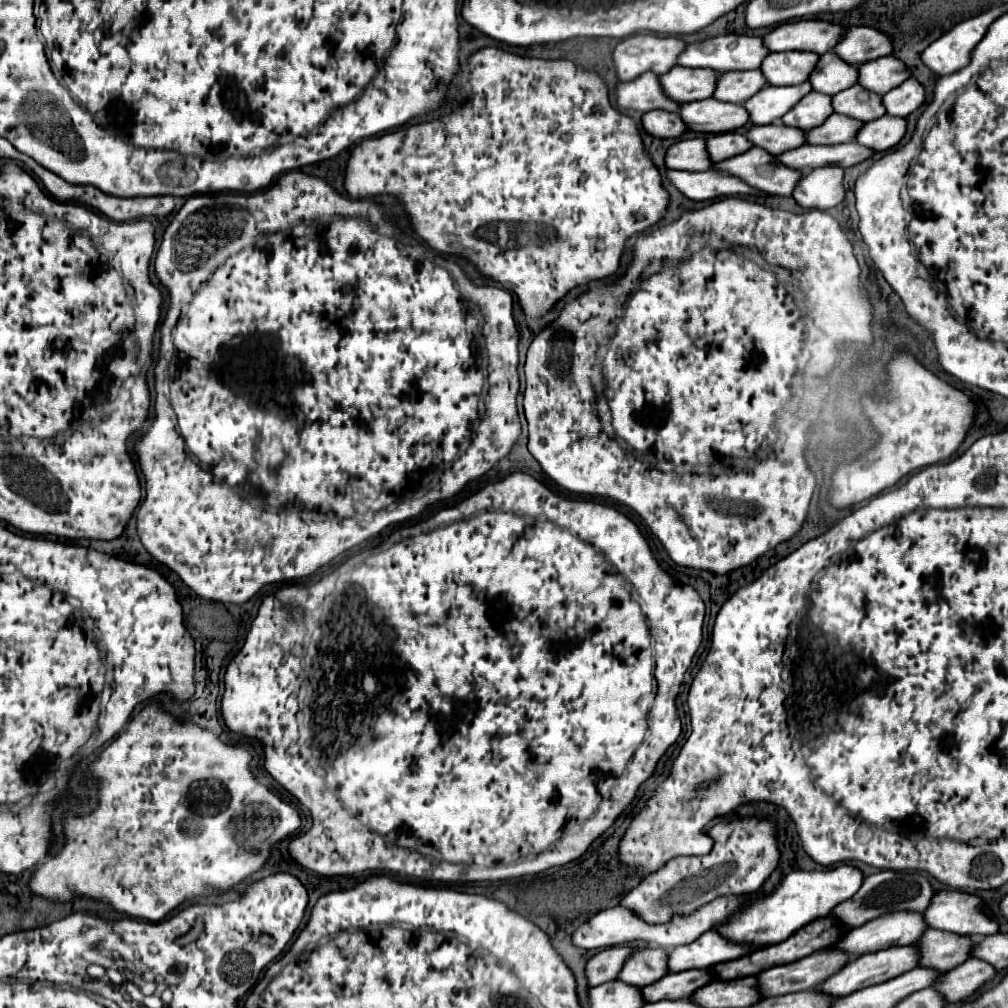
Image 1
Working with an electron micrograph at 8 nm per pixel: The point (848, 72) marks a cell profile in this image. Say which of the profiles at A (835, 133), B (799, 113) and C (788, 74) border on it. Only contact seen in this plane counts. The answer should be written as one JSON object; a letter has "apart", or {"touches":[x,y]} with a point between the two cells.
{"A":"apart","B":{"touches":[821,93]},"C":{"touches":[812,68]}}

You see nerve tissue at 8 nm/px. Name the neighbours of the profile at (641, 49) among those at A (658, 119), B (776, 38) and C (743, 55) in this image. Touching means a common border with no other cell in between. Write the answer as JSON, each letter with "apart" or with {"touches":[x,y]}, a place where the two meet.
{"A":"apart","B":"apart","C":{"touches":[679,53]}}

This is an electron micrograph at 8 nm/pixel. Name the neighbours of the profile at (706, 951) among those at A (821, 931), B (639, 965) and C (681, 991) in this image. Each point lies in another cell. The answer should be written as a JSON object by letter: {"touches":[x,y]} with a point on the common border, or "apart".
{"A":{"touches":[730,960]},"B":{"touches":[665,962]},"C":{"touches":[689,969]}}

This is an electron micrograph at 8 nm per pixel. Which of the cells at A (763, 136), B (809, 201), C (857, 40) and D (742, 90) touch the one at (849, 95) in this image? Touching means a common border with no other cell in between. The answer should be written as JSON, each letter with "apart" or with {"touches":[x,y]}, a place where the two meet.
{"A":"apart","B":"apart","C":"apart","D":"apart"}

